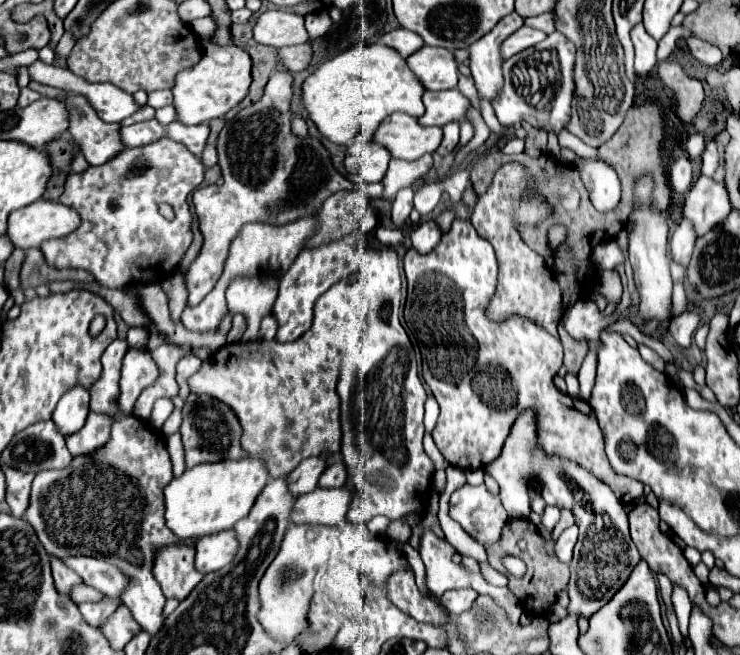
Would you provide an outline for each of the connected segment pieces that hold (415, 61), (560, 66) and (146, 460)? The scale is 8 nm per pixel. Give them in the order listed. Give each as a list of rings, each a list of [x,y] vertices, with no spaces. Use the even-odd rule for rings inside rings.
[[[422,46],[406,62],[426,90],[450,90],[458,86],[458,62],[450,50]]]
[[[550,34],[544,42],[514,54],[504,60],[504,90],[494,100],[494,110],[502,126],[516,126],[528,122],[534,128],[554,132],[556,136],[566,130],[566,122],[570,122],[570,110],[574,100],[574,44],[564,34]]]
[[[114,340],[102,354],[102,376],[90,386],[90,410],[112,418],[110,442],[94,450],[94,454],[72,458],[66,470],[38,472],[32,482],[30,506],[24,520],[32,524],[42,546],[52,556],[68,558],[82,554],[118,566],[130,578],[122,592],[122,602],[132,610],[134,620],[154,636],[164,624],[162,608],[166,602],[152,574],[154,556],[162,546],[186,544],[194,548],[196,538],[190,538],[190,542],[174,538],[164,520],[162,490],[174,476],[162,434],[150,422],[142,422],[130,414],[118,414],[118,380],[126,350],[126,340]]]

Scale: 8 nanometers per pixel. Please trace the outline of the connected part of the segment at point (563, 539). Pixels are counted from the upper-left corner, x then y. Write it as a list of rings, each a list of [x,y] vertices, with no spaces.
[[[570,526],[556,542],[556,554],[558,554],[558,560],[572,560],[572,548],[576,544],[576,538],[578,538],[578,526]]]

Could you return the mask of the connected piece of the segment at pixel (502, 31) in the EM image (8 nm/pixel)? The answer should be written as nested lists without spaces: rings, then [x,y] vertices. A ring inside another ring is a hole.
[[[516,12],[502,18],[492,32],[470,46],[470,70],[476,82],[478,96],[492,102],[502,90],[502,42],[524,24],[524,18]]]

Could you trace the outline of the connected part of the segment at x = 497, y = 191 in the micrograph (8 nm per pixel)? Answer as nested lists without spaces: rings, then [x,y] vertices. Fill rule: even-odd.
[[[520,164],[502,166],[496,172],[494,182],[488,188],[488,192],[478,198],[478,204],[476,204],[472,220],[470,220],[476,228],[476,232],[482,238],[492,242],[492,246],[496,250],[498,266],[500,266],[498,288],[488,306],[488,314],[494,320],[502,320],[508,316],[526,316],[526,318],[538,322],[540,326],[544,326],[550,334],[558,334],[556,328],[558,328],[558,322],[562,316],[560,286],[558,286],[554,274],[544,264],[542,256],[536,254],[516,232],[516,228],[518,231],[520,225],[536,226],[542,222],[548,214],[548,206],[540,200],[530,200],[530,202],[520,200],[524,188],[526,188],[524,168]],[[516,210],[523,210],[523,214],[525,213],[526,216],[520,216],[520,212],[516,212]]]

